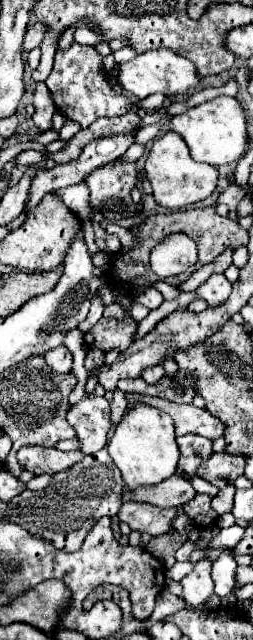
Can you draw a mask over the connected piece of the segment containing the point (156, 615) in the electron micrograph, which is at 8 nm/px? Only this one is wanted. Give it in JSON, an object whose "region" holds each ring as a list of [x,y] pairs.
{"region":[[[164,590],[164,592],[160,592],[160,596],[156,598],[156,608],[154,608],[154,612],[152,612],[152,616],[150,616],[148,620],[150,620],[150,622],[160,622],[160,620],[164,620],[166,616],[170,616],[170,614],[174,614],[174,612],[182,609],[195,608],[186,604],[180,596],[174,596],[174,594],[170,594],[168,590]]]}

